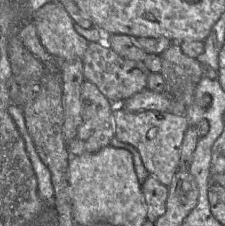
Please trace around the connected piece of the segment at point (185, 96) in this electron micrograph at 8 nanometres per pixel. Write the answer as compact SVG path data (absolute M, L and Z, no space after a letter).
M172 43L159 56L162 61L160 74L164 79L162 93L171 102L190 106L194 100L195 89L203 77L200 63L183 54L179 43Z

